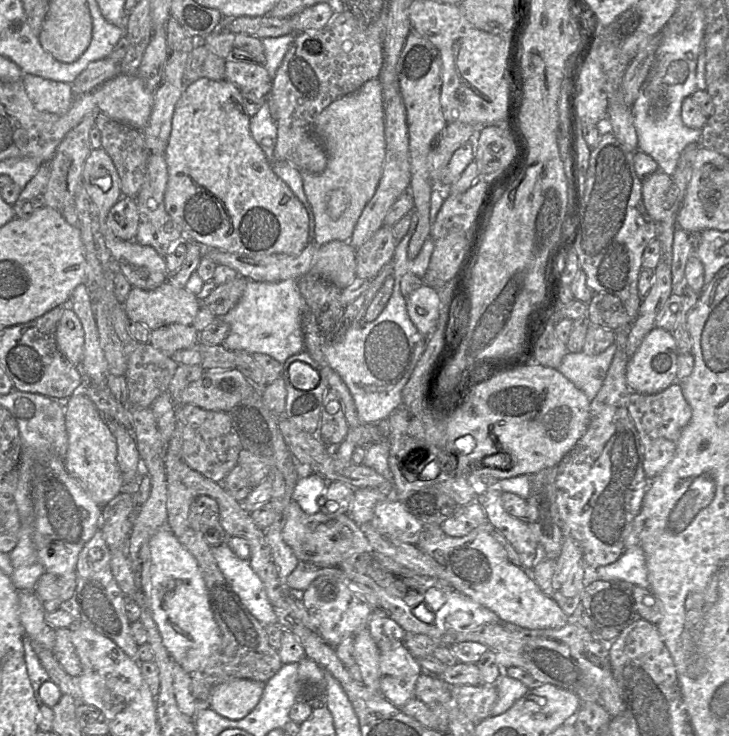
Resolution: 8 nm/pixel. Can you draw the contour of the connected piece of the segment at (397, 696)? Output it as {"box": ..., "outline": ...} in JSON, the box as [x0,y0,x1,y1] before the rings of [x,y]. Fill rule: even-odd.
{"box":[380,642,422,708],"outline":[[[404,642],[380,653],[380,691],[393,705],[402,708],[415,698],[415,687],[422,669]]]}

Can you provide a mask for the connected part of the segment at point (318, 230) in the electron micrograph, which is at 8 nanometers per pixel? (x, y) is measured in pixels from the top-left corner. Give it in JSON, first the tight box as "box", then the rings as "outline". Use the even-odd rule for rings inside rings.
{"box":[300,77,386,246],"outline":[[[378,77],[368,80],[357,91],[334,100],[316,117],[313,130],[326,150],[327,165],[324,171],[318,174],[307,172],[300,174],[305,195],[314,215],[313,242],[317,246],[333,240],[349,242],[364,207],[375,194],[382,177],[386,153],[384,129],[383,87]]]}

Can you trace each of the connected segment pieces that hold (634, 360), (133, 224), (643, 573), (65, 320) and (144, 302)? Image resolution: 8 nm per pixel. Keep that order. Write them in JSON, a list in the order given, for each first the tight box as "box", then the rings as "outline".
[{"box":[626,327,678,394],"outline":[[[654,327],[642,340],[626,367],[626,382],[632,392],[656,394],[668,388],[674,381],[678,370],[678,348],[672,333]]]},{"box":[107,197,139,240],"outline":[[[121,197],[110,209],[107,224],[115,236],[123,240],[135,240],[139,224],[136,199]]]},{"box":[586,546,650,588],"outline":[[[641,546],[625,549],[621,557],[612,564],[588,569],[586,585],[597,580],[625,581],[632,585],[650,588],[646,557]]]},{"box":[56,306,84,365],"outline":[[[65,306],[57,323],[56,343],[67,360],[74,365],[81,363],[84,352],[84,330],[79,318],[69,306]]]},{"box":[124,280,201,330],"outline":[[[169,280],[153,290],[132,287],[124,302],[124,310],[130,320],[140,322],[149,330],[155,330],[170,324],[192,325],[200,309],[201,302],[196,295],[171,284]]]}]

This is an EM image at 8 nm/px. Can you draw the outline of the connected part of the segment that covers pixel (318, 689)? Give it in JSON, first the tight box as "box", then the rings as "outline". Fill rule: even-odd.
{"box":[297,657,326,701],"outline":[[[305,657],[298,665],[297,682],[299,687],[299,701],[322,701],[325,696],[326,681],[324,669],[316,662]]]}

